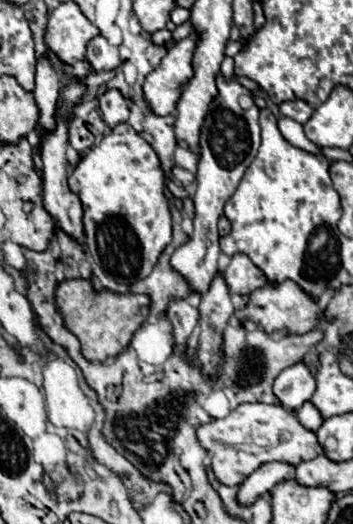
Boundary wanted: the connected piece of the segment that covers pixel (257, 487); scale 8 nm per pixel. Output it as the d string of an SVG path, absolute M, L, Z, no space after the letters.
M269 462L265 466L259 466L241 486L239 486L239 494L237 494L237 502L241 506L251 506L257 502L257 498L261 498L263 494L271 492L273 486L285 482L285 480L293 480L295 474L295 466L285 466L281 462Z

